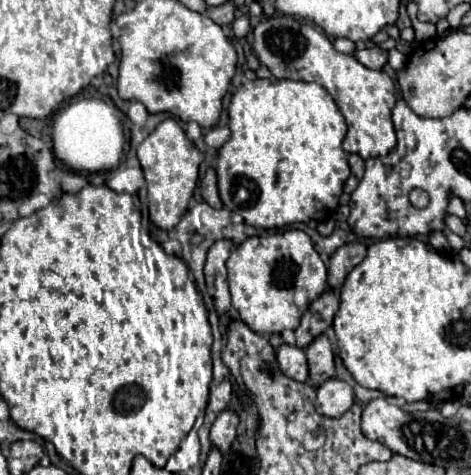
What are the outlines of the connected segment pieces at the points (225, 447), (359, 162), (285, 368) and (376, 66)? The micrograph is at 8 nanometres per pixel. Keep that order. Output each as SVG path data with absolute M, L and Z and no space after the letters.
M224 410L216 422L212 424L210 430L210 442L214 448L220 452L228 452L232 440L236 438L236 426L238 426L238 416L232 410Z
M350 154L348 164L350 164L350 170L352 170L352 176L354 176L356 180L360 180L362 174L364 174L364 160L362 160L358 154Z
M282 344L276 348L276 360L280 370L296 380L296 382L308 382L308 364L306 364L306 356L298 346L290 346L290 344Z
M374 46L374 48L360 48L360 50L356 50L356 54L354 54L364 66L368 66L368 68L372 68L372 70L382 70L382 66L388 62L388 52L386 50L382 50L382 48L378 48L378 46Z

